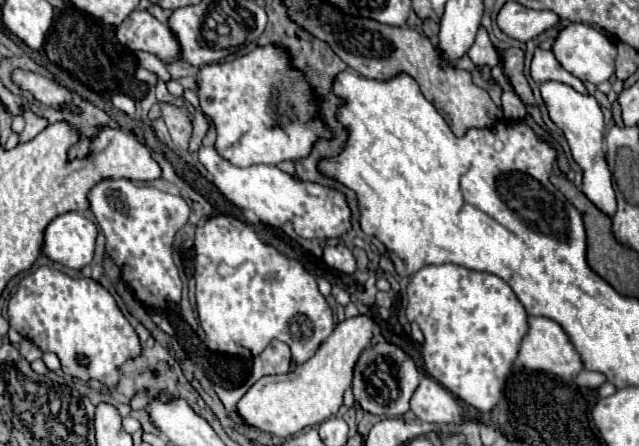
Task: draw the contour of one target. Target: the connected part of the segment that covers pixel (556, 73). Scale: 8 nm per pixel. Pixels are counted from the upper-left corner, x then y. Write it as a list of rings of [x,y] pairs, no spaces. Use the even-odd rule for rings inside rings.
[[[535,49],[533,53],[533,61],[531,61],[531,69],[529,69],[533,81],[541,83],[541,81],[561,81],[561,83],[567,83],[571,85],[573,89],[581,91],[581,93],[587,93],[587,89],[583,87],[583,83],[573,77],[571,73],[567,73],[559,61],[555,59],[555,55],[551,51],[543,51],[543,49]]]

